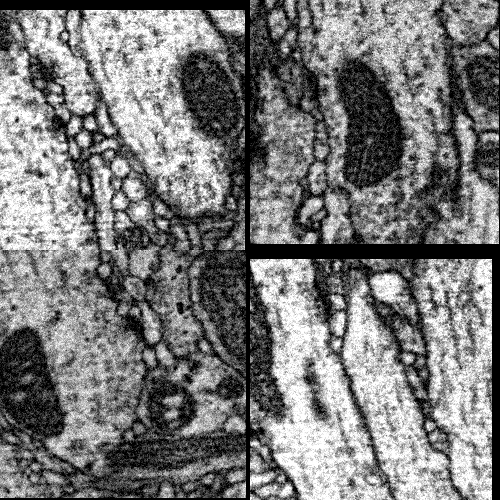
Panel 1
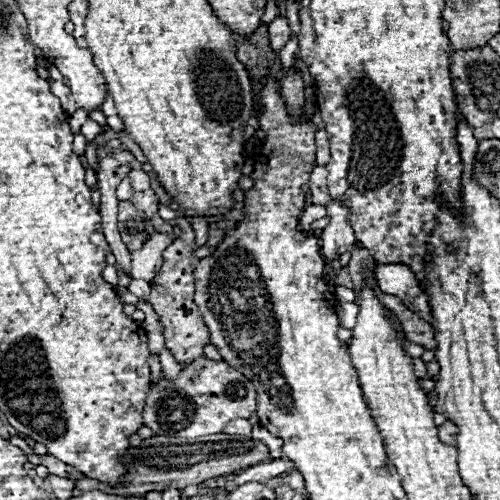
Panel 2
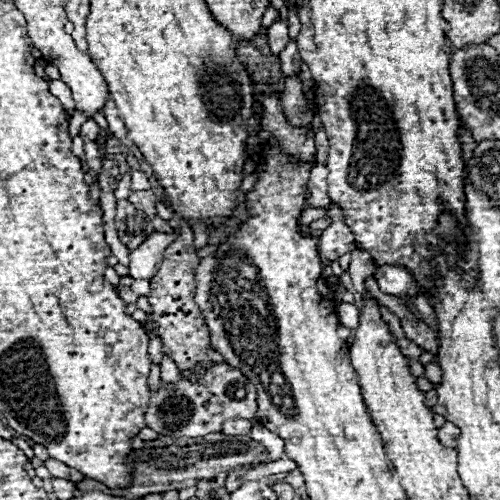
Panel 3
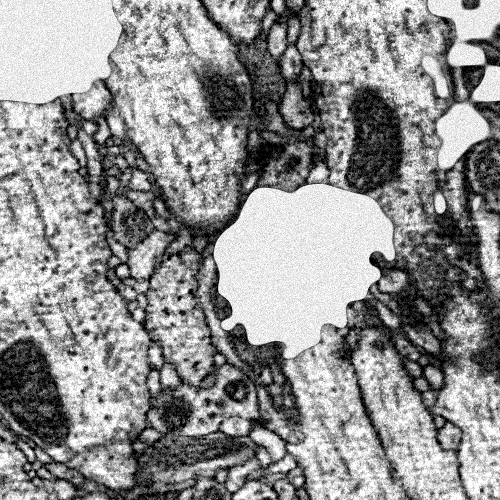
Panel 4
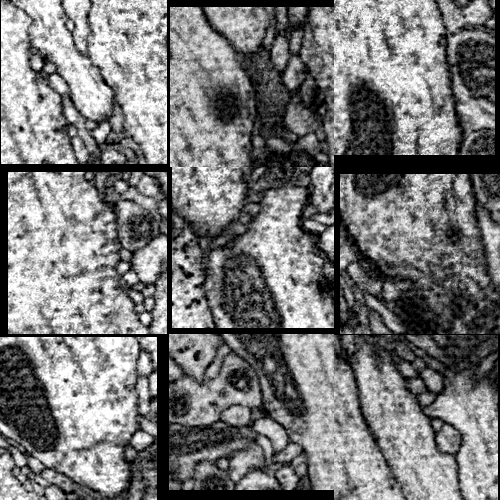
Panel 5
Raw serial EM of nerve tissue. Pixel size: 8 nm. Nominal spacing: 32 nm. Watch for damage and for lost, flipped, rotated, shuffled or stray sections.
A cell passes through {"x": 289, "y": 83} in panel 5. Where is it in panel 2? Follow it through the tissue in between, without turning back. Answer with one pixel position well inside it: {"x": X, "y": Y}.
{"x": 290, "y": 53}

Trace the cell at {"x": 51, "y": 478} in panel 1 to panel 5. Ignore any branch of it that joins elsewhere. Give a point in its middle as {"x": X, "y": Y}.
{"x": 55, "y": 496}

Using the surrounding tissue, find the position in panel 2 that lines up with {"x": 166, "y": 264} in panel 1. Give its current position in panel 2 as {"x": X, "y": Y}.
{"x": 170, "y": 267}

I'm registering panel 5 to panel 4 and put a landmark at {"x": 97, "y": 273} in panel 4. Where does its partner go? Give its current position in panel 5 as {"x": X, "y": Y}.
{"x": 104, "y": 278}

